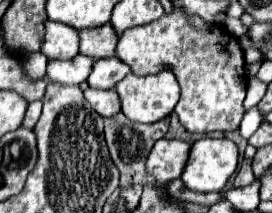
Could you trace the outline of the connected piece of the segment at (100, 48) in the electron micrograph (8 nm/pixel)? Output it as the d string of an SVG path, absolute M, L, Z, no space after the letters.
M104 24L98 28L80 30L80 54L88 54L92 58L110 58L116 54L118 34L112 24Z

